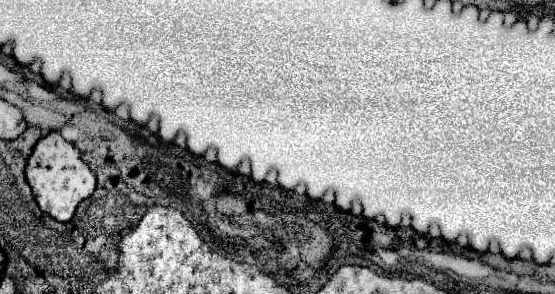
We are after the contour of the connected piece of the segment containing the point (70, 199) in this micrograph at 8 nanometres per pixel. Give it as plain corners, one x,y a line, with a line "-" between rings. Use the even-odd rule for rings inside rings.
50,132
48,136
36,142
32,156
26,164
26,180
34,192
34,200
40,210
58,222
68,222
74,216
76,206
96,188
96,176
82,160
80,150
66,142
58,132

